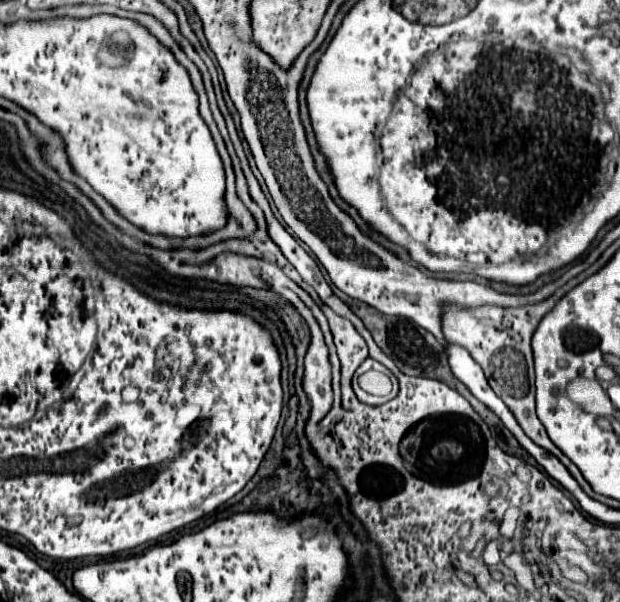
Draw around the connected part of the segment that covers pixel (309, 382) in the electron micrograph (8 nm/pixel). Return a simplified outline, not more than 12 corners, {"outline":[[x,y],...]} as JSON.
{"outline":[[288,287],[284,295],[310,325],[310,349],[304,359],[304,391],[312,405],[306,433],[332,407],[332,369],[328,347],[312,311]]}

